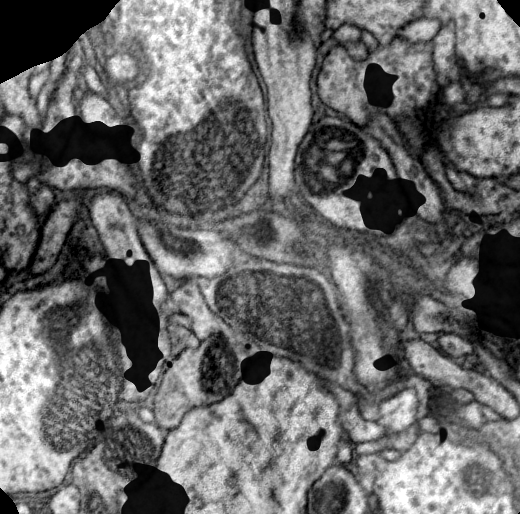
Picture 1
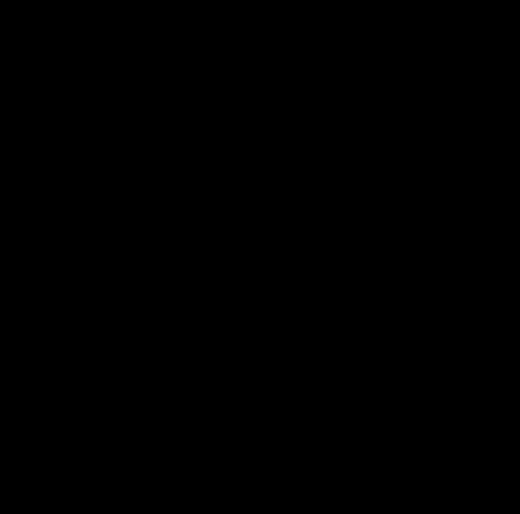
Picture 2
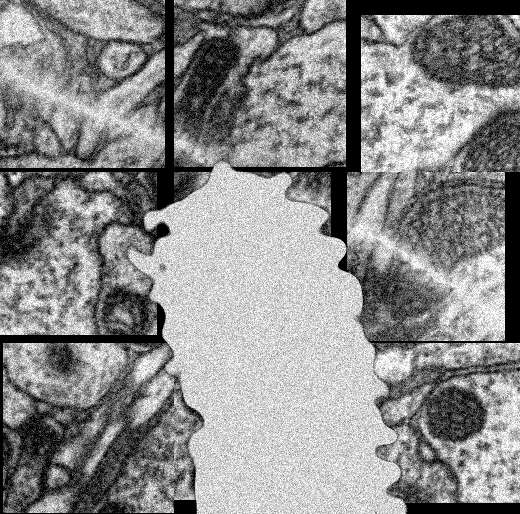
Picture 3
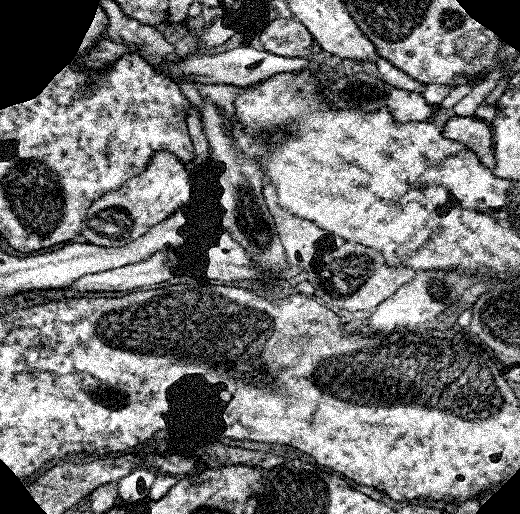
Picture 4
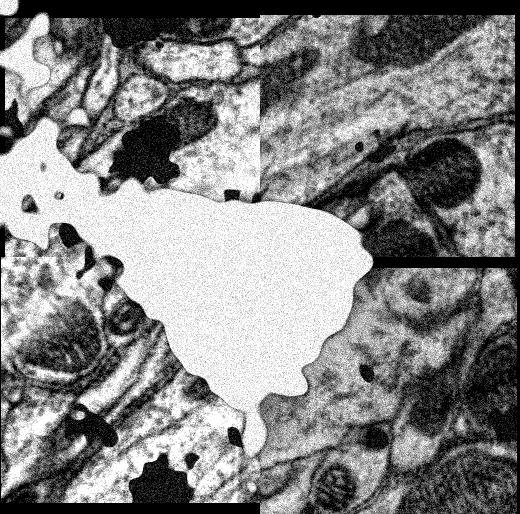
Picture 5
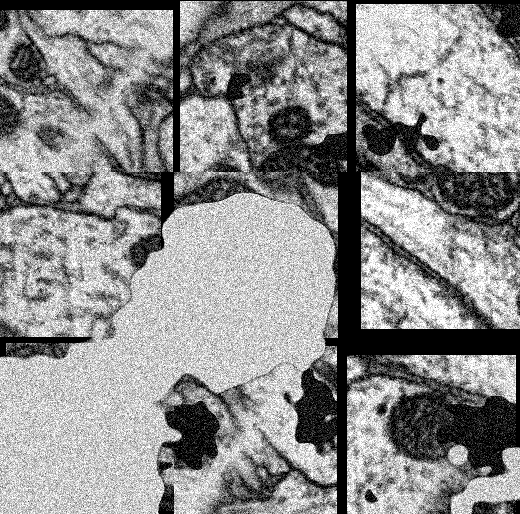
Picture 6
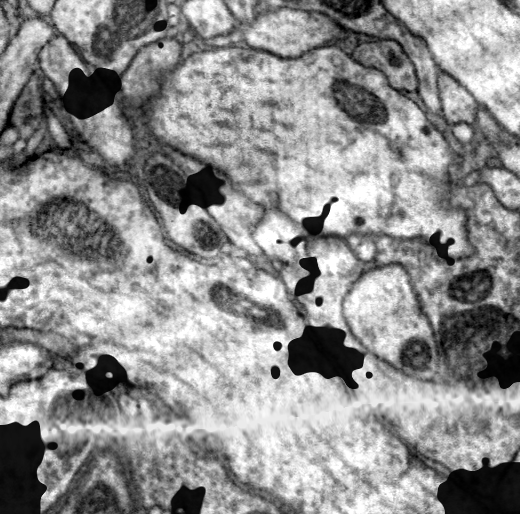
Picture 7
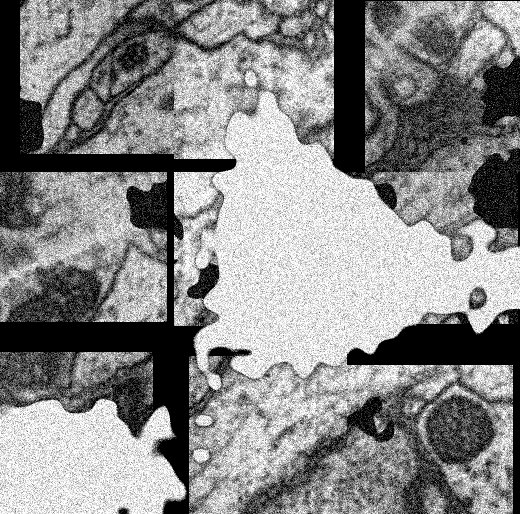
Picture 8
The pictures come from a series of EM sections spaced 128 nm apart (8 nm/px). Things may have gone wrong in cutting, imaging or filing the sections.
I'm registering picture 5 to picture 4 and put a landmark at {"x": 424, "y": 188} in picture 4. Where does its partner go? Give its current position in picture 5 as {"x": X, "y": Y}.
{"x": 343, "y": 358}

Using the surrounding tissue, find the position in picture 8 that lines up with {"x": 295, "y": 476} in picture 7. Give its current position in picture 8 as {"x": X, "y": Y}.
{"x": 252, "y": 484}

